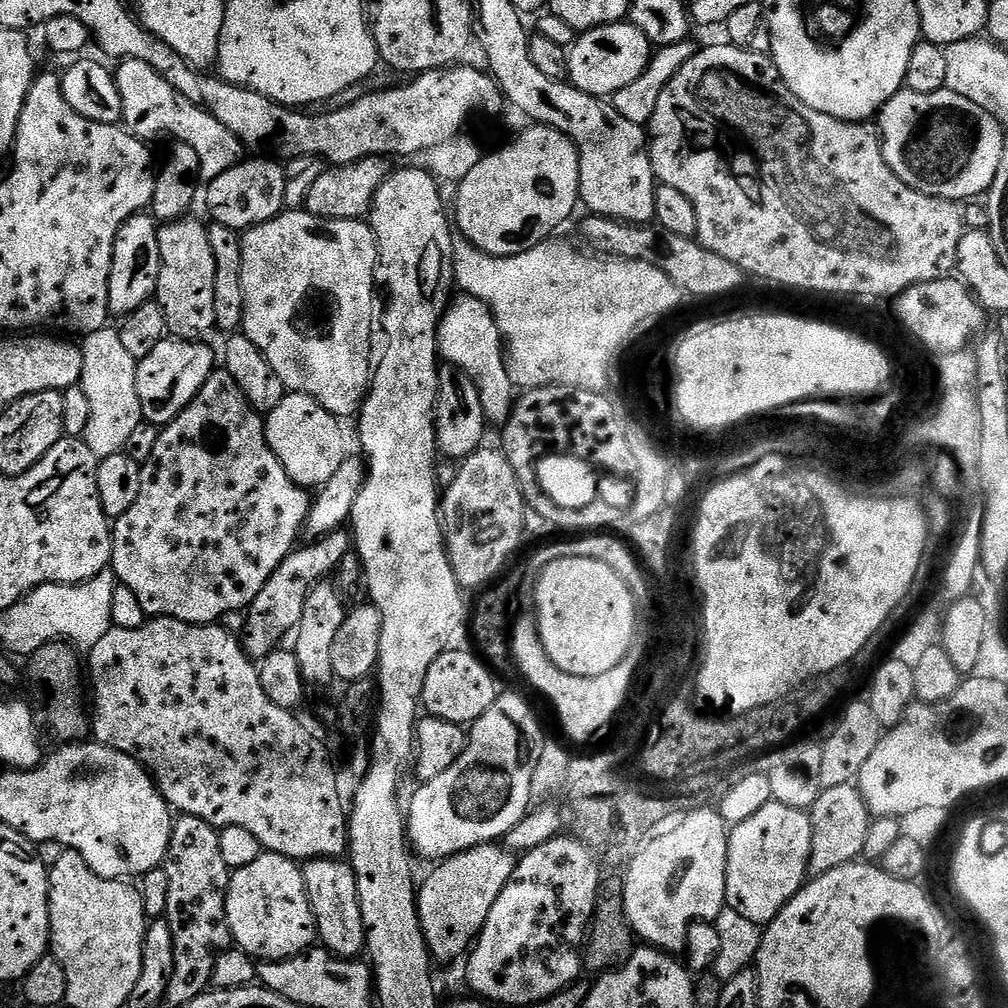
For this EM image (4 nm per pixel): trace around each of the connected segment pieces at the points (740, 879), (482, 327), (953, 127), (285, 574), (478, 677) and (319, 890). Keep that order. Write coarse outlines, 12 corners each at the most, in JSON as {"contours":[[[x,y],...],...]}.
{"contours":[[[809,813],[731,825],[727,907],[767,926],[809,879]],[[460,294],[438,352],[479,390],[489,425],[508,423],[514,377],[486,302]],[[901,90],[878,113],[906,187],[983,197],[1006,128],[953,92]],[[347,531],[297,547],[246,609],[262,662],[300,627],[306,598],[353,551]],[[475,651],[430,666],[427,715],[470,726],[498,695]],[[349,861],[302,868],[321,943],[337,956],[364,949]]]}

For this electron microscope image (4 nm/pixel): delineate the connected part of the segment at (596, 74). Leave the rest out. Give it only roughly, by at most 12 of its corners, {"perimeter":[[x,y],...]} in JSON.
{"perimeter":[[630,22],[581,32],[572,87],[615,97],[649,71],[653,44]]}

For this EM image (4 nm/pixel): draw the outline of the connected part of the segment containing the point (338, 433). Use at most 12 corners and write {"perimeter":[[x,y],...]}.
{"perimeter":[[288,392],[267,413],[270,450],[316,490],[346,459],[341,421]]}

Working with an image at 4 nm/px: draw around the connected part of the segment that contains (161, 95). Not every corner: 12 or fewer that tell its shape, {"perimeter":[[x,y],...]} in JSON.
{"perimeter":[[146,62],[115,65],[123,127],[198,154],[205,181],[242,145]]}

